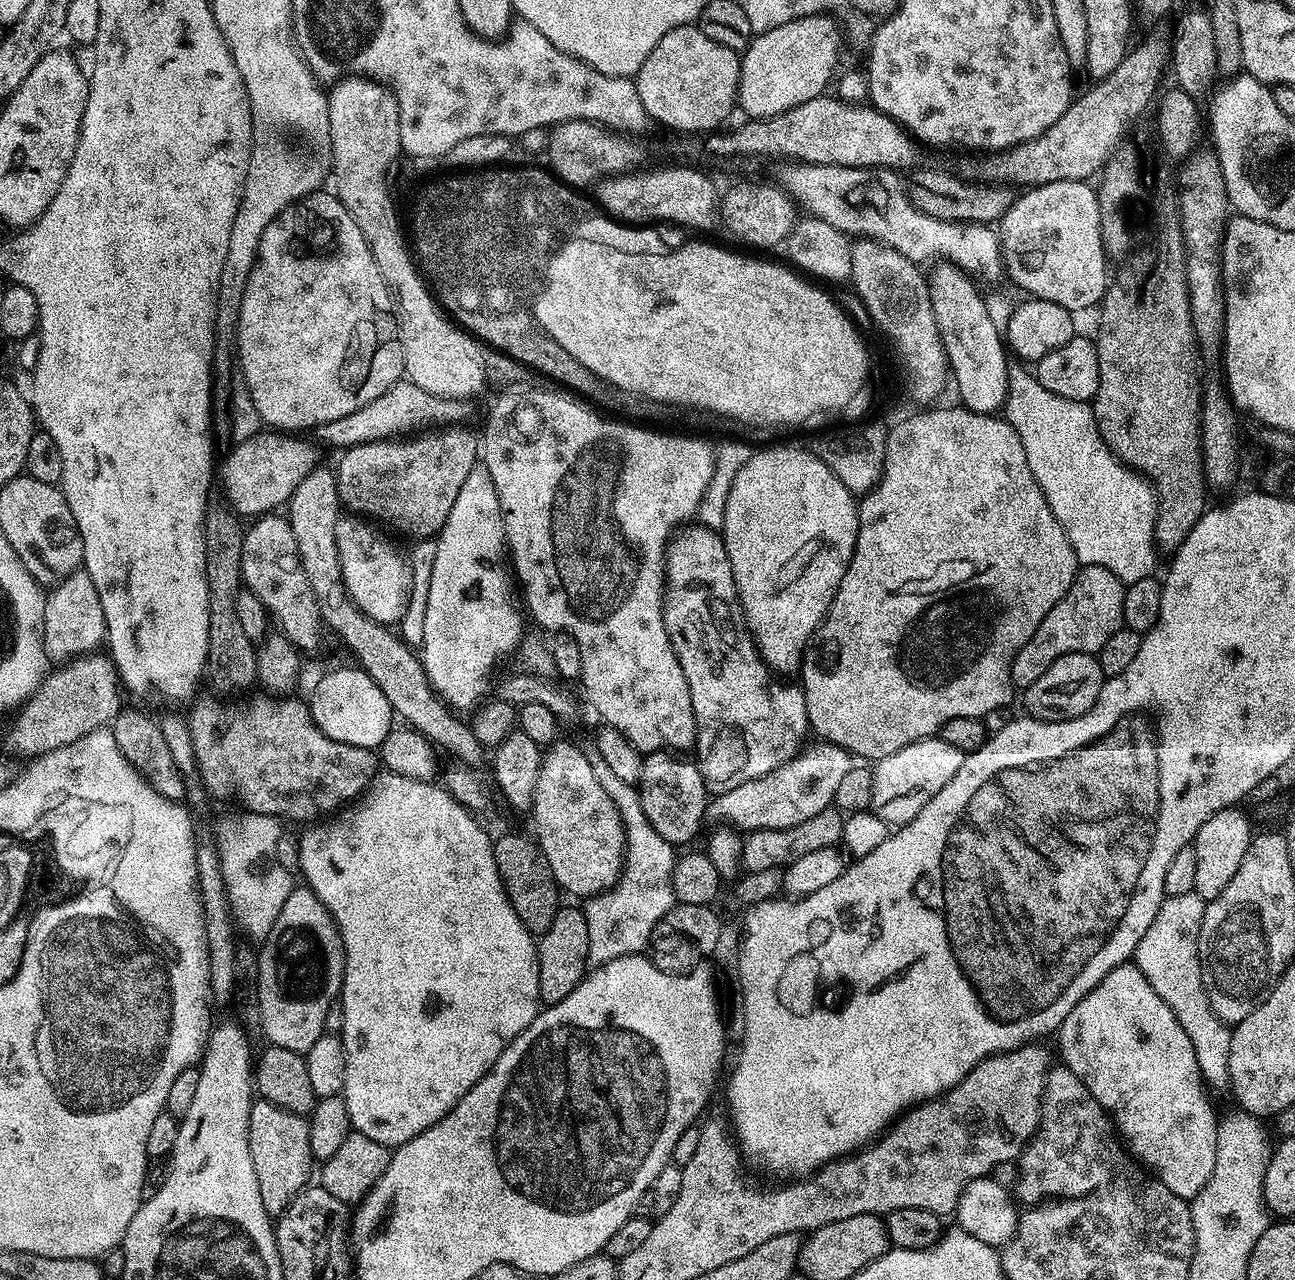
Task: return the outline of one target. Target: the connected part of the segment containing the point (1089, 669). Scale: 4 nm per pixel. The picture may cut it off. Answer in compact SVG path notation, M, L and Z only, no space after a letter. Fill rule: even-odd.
M1091 652L1066 654L1038 678L1030 687L1023 689L1024 704L1028 707L1027 715L1037 720L1073 720L1086 714L1094 706L1102 690L1106 677L1102 674L1099 659Z

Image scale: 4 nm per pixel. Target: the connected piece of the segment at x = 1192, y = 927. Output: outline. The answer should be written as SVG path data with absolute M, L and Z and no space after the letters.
M1196 892L1167 896L1150 924L1142 941L1138 942L1134 962L1146 975L1155 993L1179 1020L1194 1046L1199 1068L1209 1085L1224 1086L1228 1079L1231 1029L1221 1022L1210 1008L1202 979L1198 956L1199 930L1204 917L1205 901Z

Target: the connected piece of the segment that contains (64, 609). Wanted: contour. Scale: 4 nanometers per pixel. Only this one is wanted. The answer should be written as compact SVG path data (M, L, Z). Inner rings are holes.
M83 570L70 573L47 593L44 602L44 650L48 653L49 661L67 662L75 657L93 653L105 640L102 602L98 602L98 590L94 590L94 582Z

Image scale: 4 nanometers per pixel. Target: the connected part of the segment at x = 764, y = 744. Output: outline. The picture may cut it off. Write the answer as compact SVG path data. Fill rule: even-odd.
M699 522L681 527L668 541L664 554L664 578L666 634L682 666L682 674L686 674L686 682L690 686L690 702L694 706L694 760L704 775L705 784L713 793L729 792L751 779L770 774L801 749L805 743L804 735L810 732L804 693L799 687L768 684L770 669L757 652L752 633L744 620L744 611L740 609L736 594L734 574L730 570L730 558L726 554L723 535L717 529L706 528Z

